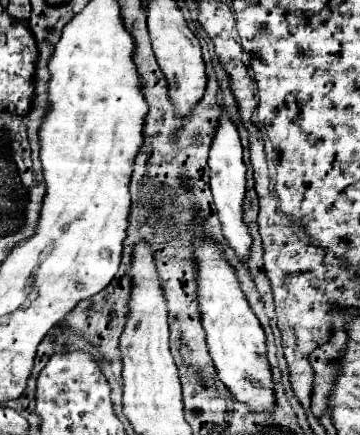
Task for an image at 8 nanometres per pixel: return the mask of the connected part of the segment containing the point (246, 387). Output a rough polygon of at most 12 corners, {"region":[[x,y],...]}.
{"region":[[196,239],[202,325],[218,379],[276,405],[264,329],[214,241]]}

